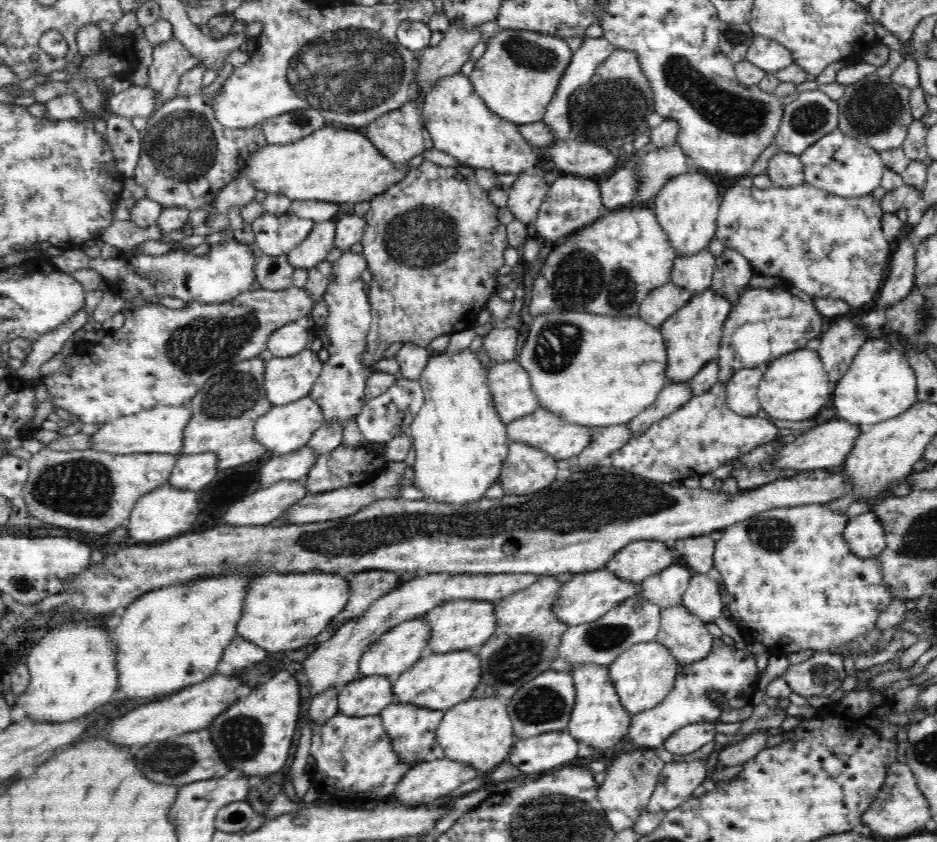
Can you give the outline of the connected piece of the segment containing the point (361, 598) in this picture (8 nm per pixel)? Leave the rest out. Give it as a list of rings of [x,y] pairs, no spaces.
[[[367,570],[346,575],[349,586],[349,599],[343,612],[327,628],[342,627],[350,620],[359,618],[367,612],[371,604],[374,604],[384,594],[388,594],[393,588],[400,586],[400,573],[387,570]]]

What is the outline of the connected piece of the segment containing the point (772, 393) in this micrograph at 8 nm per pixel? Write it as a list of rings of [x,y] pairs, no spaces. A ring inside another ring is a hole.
[[[804,348],[804,350],[790,352],[788,356],[782,356],[764,367],[765,374],[758,386],[757,396],[768,418],[792,420],[792,422],[818,419],[818,414],[827,406],[831,398],[828,376],[822,366],[818,350]]]

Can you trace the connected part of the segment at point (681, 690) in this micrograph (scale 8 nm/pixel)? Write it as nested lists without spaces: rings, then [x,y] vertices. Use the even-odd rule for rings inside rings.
[[[715,638],[712,652],[706,658],[680,666],[674,688],[660,704],[631,716],[627,736],[639,748],[644,746],[654,750],[662,747],[666,739],[682,727],[696,723],[716,723],[722,710],[708,697],[712,691],[722,693],[730,708],[744,708],[747,704],[752,704],[758,681],[754,654],[747,648],[736,649],[734,645],[725,644],[722,639]]]

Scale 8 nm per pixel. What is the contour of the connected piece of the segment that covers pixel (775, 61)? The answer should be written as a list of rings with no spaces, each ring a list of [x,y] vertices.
[[[755,34],[747,50],[746,59],[766,73],[775,73],[788,68],[794,62],[792,52],[777,40]]]

